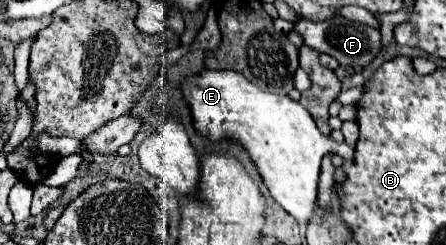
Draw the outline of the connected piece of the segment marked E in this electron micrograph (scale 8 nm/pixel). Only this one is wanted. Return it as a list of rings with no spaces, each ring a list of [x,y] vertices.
[[[205,70],[183,84],[185,98],[193,112],[195,128],[213,142],[233,138],[247,148],[255,160],[271,196],[283,206],[299,224],[309,224],[317,212],[317,184],[321,160],[325,154],[351,159],[354,149],[346,143],[338,144],[323,136],[313,116],[295,100],[281,94],[259,90],[233,70]]]

